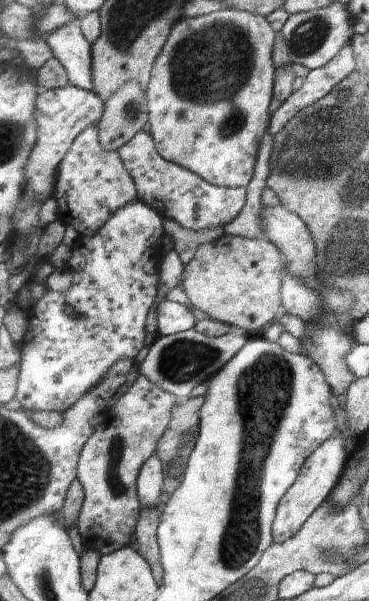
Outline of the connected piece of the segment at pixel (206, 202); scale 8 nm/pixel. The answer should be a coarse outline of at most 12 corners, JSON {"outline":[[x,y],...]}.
{"outline":[[150,133],[121,150],[137,199],[183,228],[238,218],[245,188],[162,159]]}

